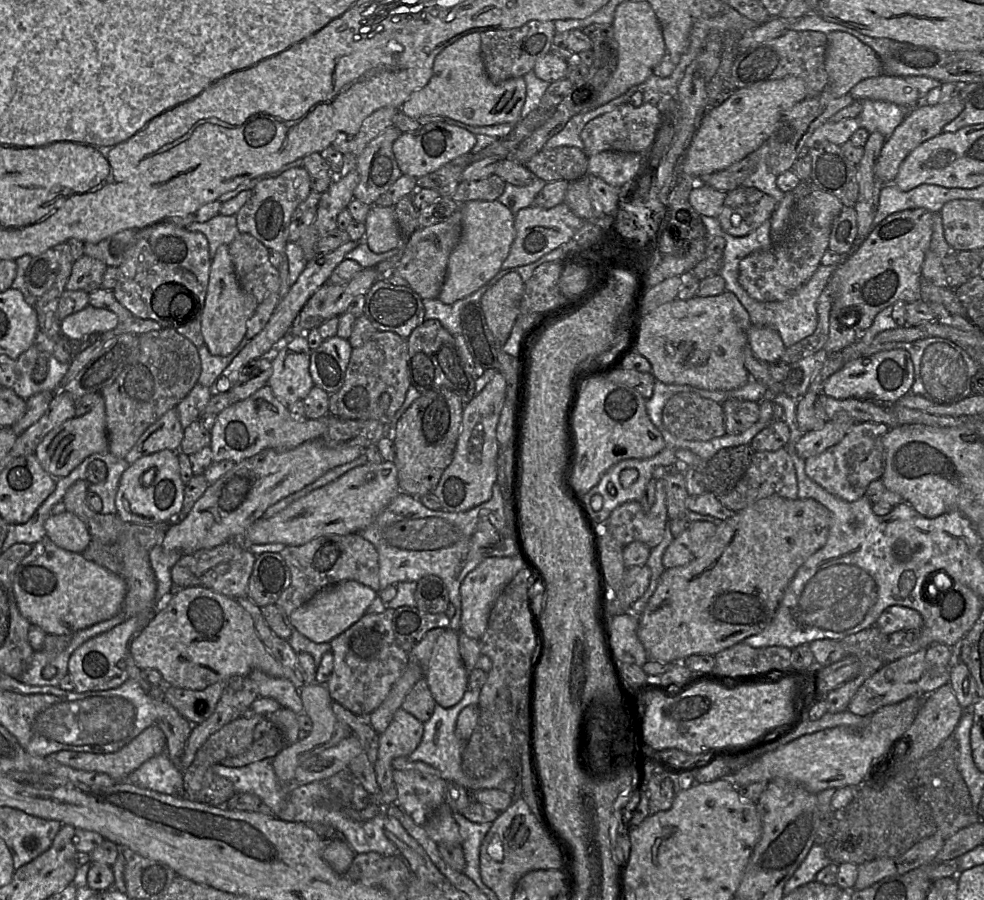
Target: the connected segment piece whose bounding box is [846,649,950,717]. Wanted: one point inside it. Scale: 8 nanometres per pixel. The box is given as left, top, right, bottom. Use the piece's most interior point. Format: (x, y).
(896, 681)

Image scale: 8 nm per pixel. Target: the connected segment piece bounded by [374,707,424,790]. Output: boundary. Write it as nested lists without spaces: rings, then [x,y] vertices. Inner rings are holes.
[[[400,707],[394,713],[386,730],[379,734],[379,748],[374,769],[380,790],[395,786],[392,761],[396,757],[408,757],[417,748],[424,732],[423,724]]]

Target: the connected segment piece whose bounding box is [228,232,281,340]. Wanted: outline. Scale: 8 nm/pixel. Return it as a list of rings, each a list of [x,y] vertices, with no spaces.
[[[240,232],[228,244],[228,247],[239,285],[246,293],[252,295],[257,302],[255,313],[247,323],[244,336],[251,340],[263,330],[281,300],[279,294],[280,277],[277,268],[269,260],[269,250],[252,235]]]

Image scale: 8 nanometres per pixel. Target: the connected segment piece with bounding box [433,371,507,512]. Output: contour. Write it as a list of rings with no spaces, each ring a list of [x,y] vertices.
[[[497,371],[484,389],[465,404],[460,434],[451,464],[443,472],[433,491],[448,512],[464,512],[474,508],[492,497],[493,484],[497,480],[497,456],[499,442],[496,429],[507,391],[505,377]]]

